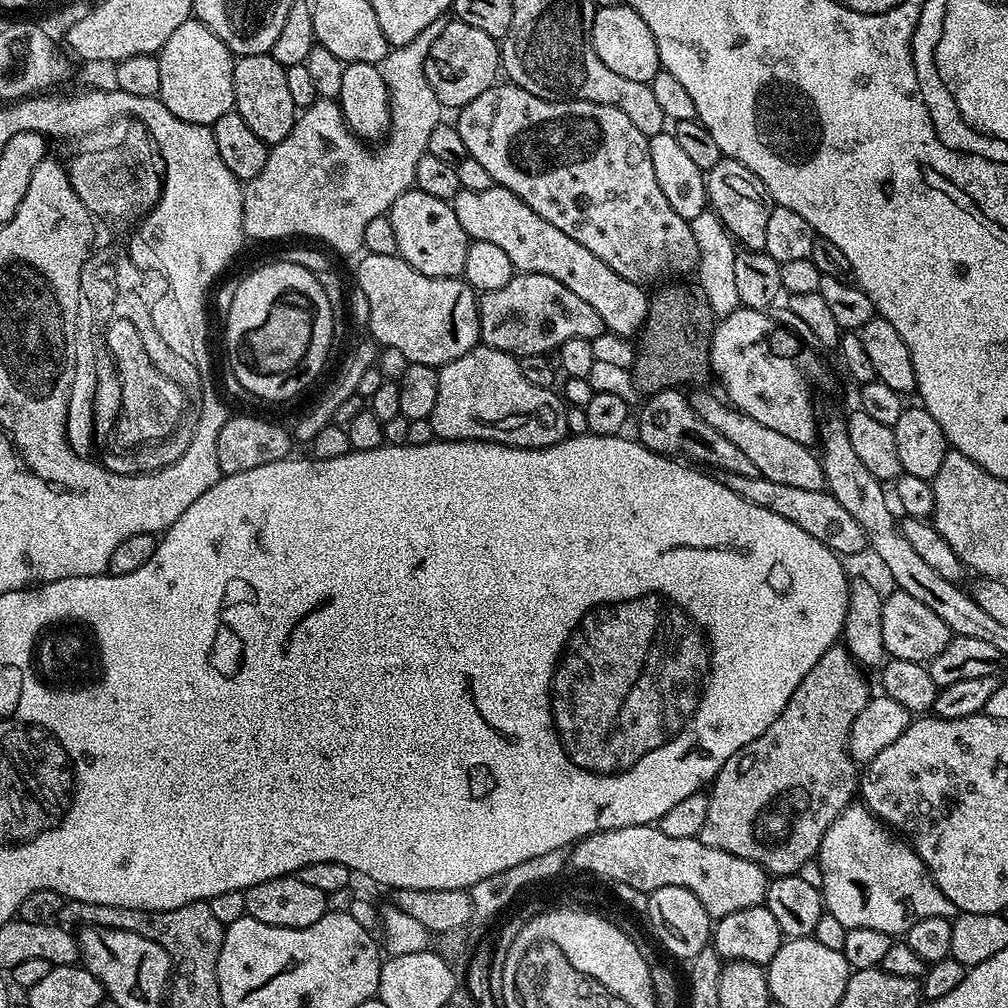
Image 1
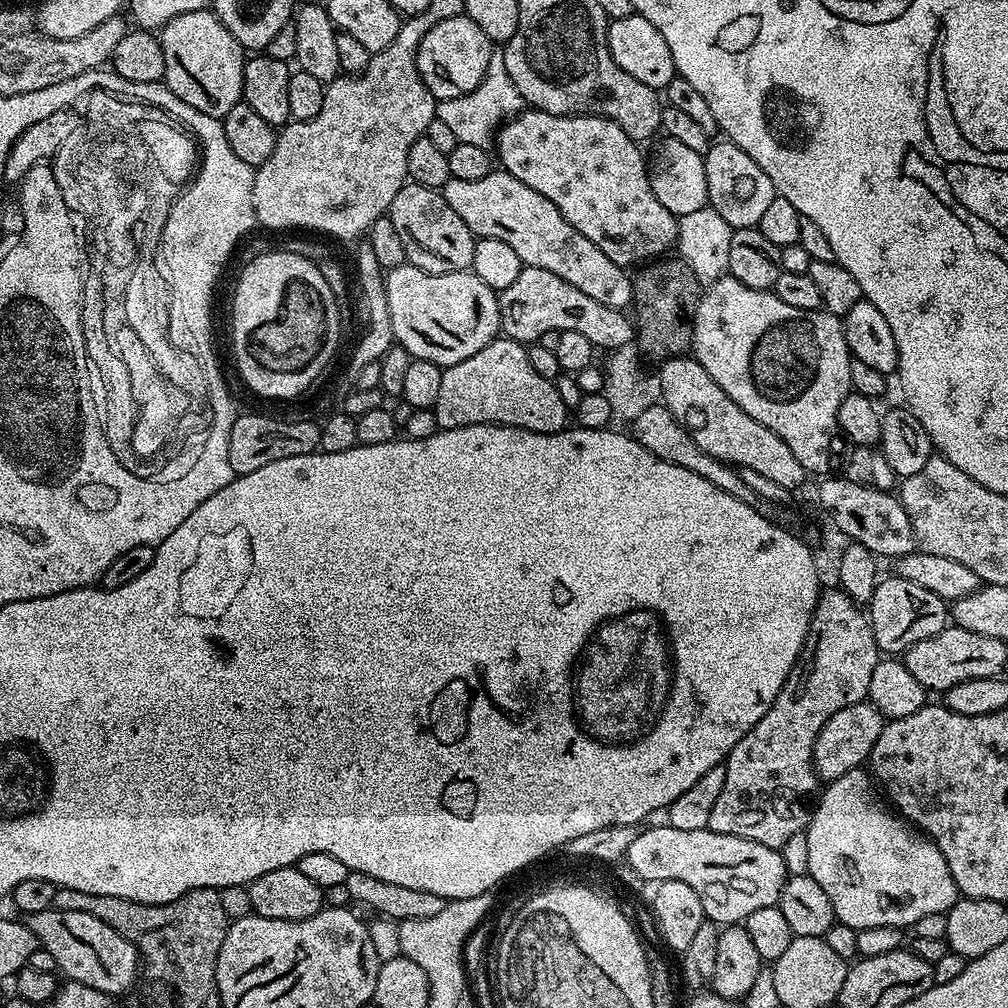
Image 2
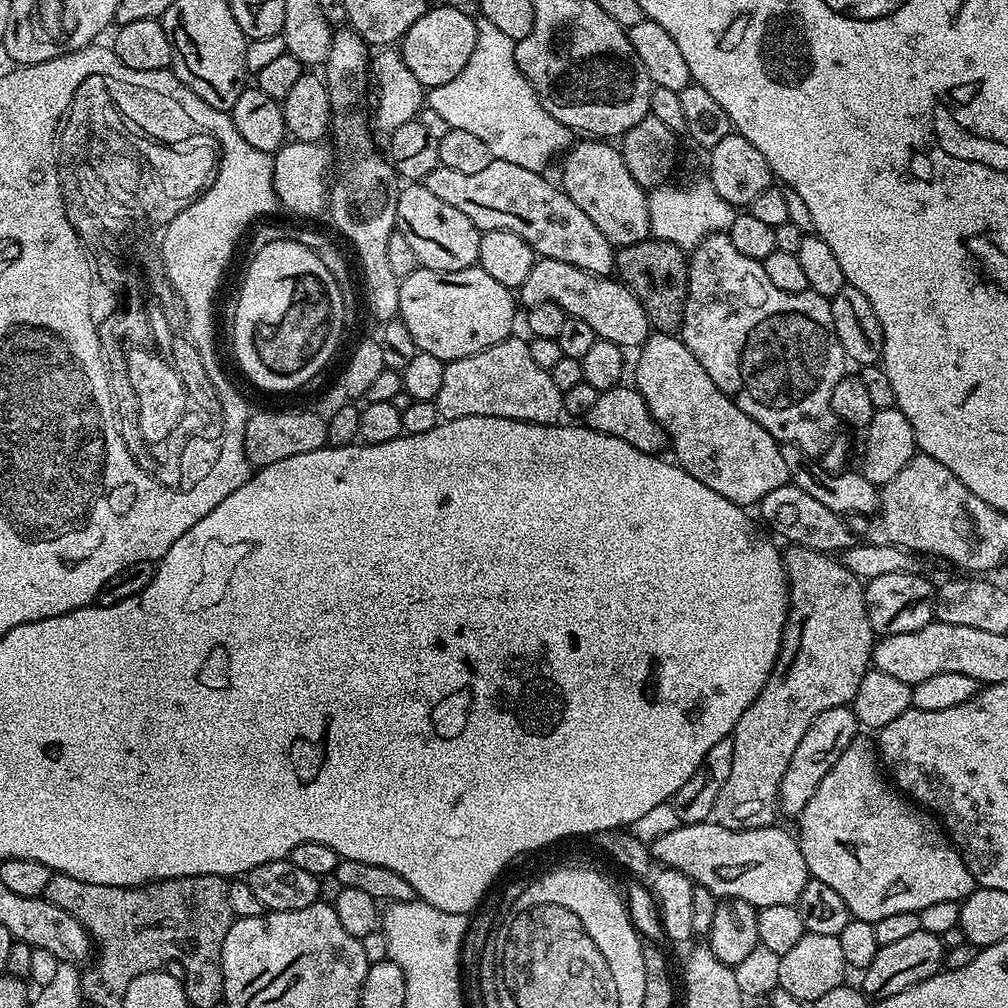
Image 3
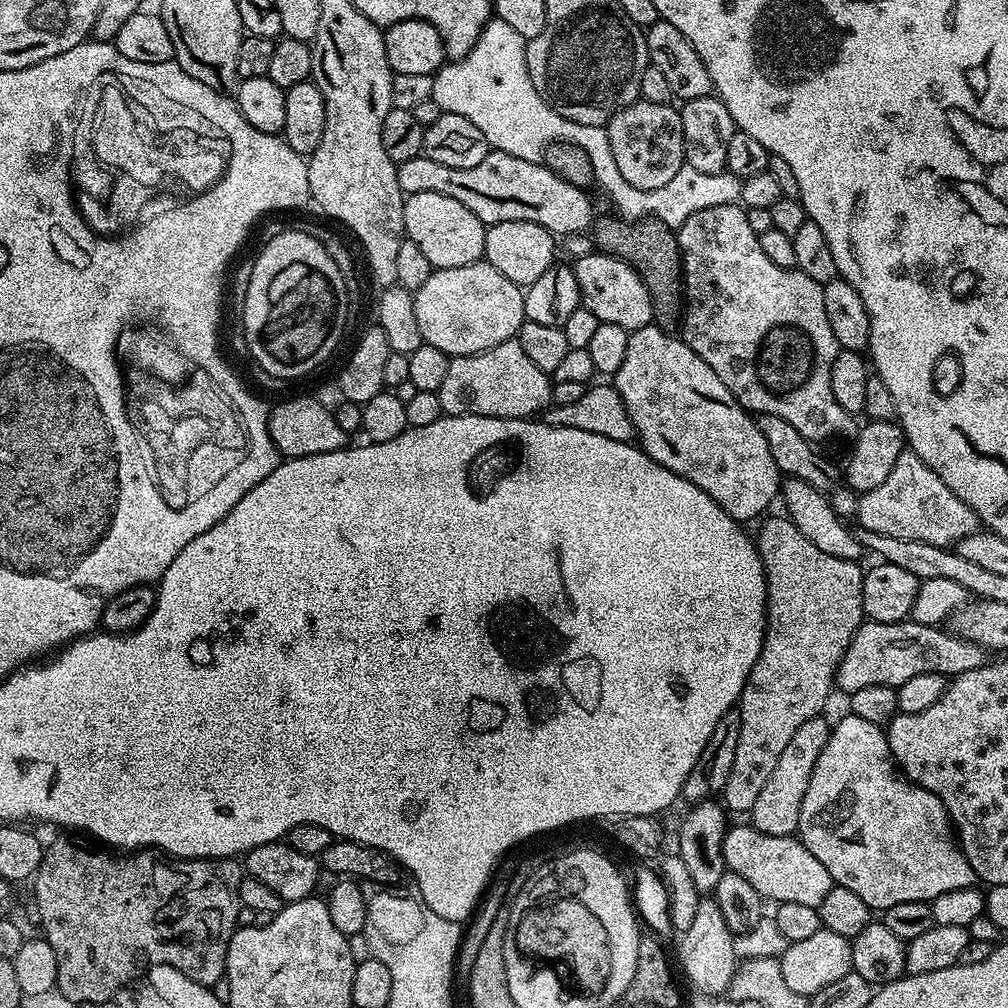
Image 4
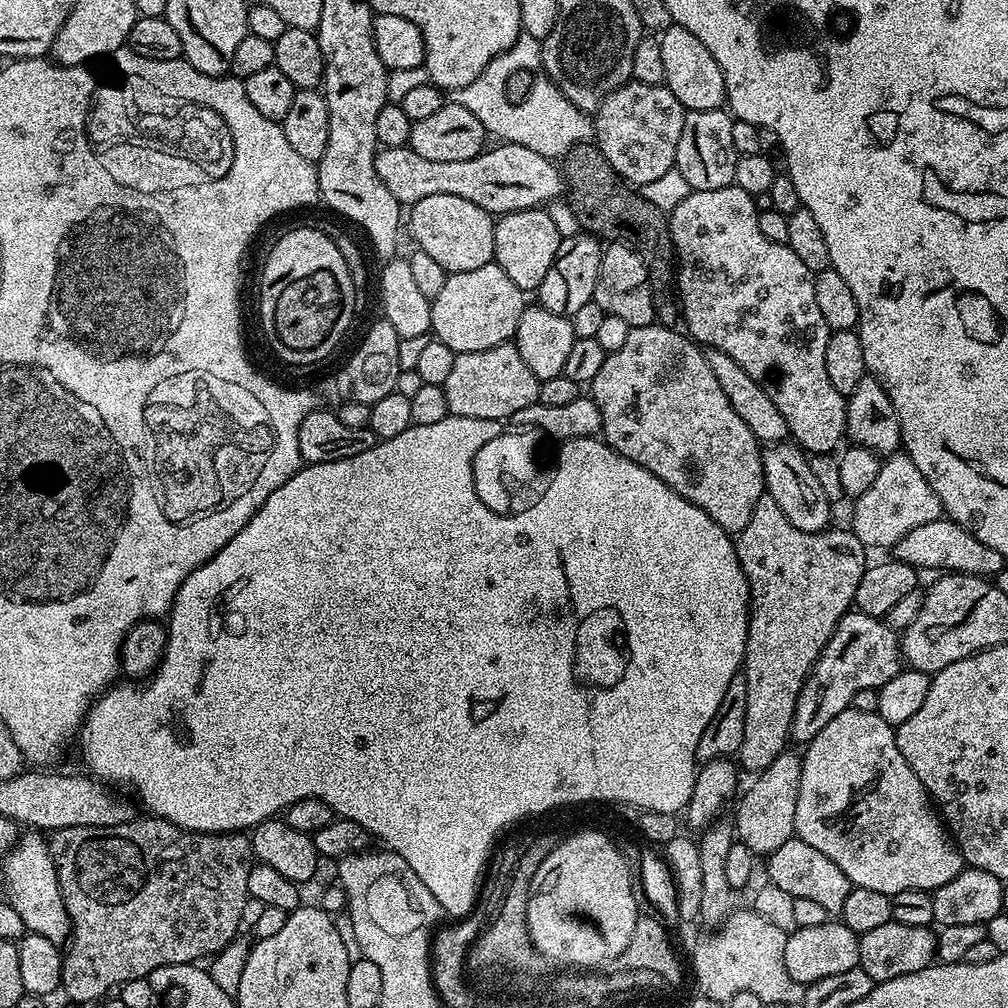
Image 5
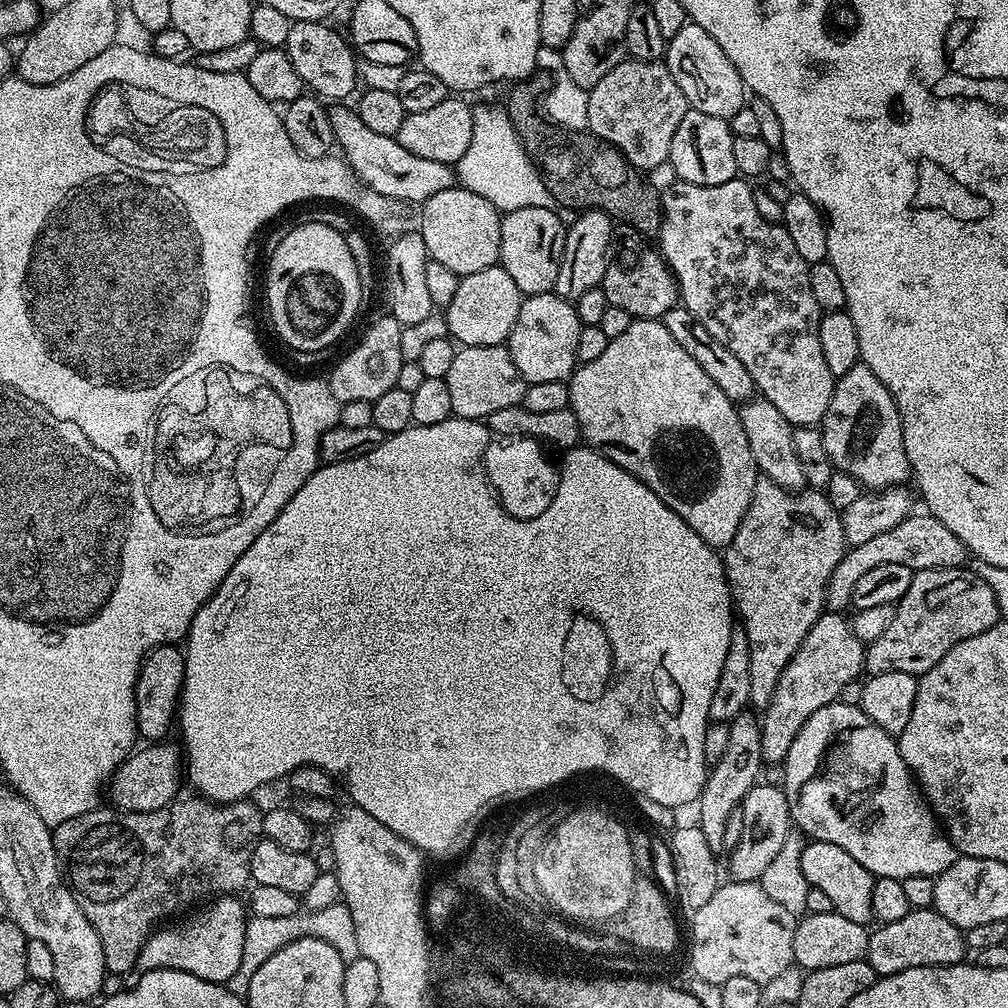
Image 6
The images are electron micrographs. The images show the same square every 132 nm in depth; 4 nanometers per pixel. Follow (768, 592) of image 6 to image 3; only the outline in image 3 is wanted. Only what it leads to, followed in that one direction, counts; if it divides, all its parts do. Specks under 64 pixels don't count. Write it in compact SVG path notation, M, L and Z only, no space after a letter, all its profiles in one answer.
M788 546L782 552L784 568L788 572L788 617L782 634L782 646L774 670L762 686L758 698L746 706L746 714L738 718L732 731L734 766L718 798L714 798L712 820L726 830L758 830L771 828L777 823L780 812L780 787L786 766L802 742L802 734L810 730L810 722L822 714L822 710L842 708L853 703L858 686L872 664L874 633L866 614L864 584L835 555L815 552L803 546Z

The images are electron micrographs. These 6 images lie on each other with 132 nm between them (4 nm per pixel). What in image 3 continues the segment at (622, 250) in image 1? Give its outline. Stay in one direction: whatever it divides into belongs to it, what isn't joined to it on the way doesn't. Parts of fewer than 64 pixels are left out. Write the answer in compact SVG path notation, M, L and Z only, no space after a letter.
M584 138L581 141L581 144L580 141L573 143L559 161L559 187L617 249L649 239L650 214L646 190L638 186L638 182L634 182L634 174L626 170L619 147L604 138Z

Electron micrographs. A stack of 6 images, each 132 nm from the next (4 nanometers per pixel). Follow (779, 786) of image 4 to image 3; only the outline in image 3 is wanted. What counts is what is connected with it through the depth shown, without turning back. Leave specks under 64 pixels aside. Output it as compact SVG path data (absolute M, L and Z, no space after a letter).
M851 707L822 710L814 722L810 722L810 730L802 734L802 742L798 742L798 750L794 750L794 758L790 758L790 766L786 766L786 774L782 776L780 787L780 812L783 815L799 817L800 811L814 798L814 790L822 782L826 774L830 774L830 766L842 758L846 746L850 746L858 736L858 723Z

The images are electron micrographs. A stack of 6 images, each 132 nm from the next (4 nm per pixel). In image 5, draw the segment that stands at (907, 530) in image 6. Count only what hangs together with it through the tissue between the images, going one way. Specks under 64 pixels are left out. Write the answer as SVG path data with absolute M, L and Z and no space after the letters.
M941 518L934 522L926 522L926 526L917 526L910 530L906 538L902 538L894 549L895 559L906 562L912 568L940 568L945 573L965 572L967 576L995 578L1006 567L1006 561L998 550L986 546L986 542L978 542L972 532L958 526L953 520Z

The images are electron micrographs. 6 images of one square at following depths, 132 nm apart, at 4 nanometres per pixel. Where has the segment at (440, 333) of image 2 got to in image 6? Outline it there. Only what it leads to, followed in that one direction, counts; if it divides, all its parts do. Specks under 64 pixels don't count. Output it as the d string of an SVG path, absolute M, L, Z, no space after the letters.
M499 266L461 276L454 298L442 312L448 324L448 336L465 348L504 344L518 318L521 299L518 286L514 286L510 274Z

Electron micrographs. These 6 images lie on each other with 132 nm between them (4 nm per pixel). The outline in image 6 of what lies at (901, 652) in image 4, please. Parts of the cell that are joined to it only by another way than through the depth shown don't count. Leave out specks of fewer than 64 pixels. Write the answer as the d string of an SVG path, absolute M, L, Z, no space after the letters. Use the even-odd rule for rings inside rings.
M825 610L810 626L810 634L802 640L802 646L794 654L778 680L778 686L760 720L762 734L762 754L769 765L783 765L786 754L798 738L798 730L806 726L814 710L835 704L841 699L843 687L848 682L861 679L866 646L854 634L851 619L844 612ZM861 672L861 673L860 673Z

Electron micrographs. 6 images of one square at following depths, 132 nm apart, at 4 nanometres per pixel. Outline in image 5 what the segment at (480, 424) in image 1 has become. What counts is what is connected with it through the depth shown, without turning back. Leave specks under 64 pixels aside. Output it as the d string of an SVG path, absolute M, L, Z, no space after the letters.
M509 342L490 346L490 350L456 353L454 367L442 387L451 415L508 422L518 410L526 410L526 406L539 401L540 382L534 370L522 362L522 354L518 354L515 343Z

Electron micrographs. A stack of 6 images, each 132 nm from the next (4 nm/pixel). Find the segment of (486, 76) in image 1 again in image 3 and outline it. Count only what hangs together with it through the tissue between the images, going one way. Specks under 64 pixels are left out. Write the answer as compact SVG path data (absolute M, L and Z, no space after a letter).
M429 7L399 41L398 51L425 90L446 86L446 82L450 82L450 78L458 78L458 74L462 74L462 66L470 62L470 54L474 54L477 21L471 20L468 14L463 8Z

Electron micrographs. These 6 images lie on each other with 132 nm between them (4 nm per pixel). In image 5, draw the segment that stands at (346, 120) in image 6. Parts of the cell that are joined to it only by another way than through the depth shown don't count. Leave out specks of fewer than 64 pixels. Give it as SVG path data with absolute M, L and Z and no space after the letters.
M507 142L489 147L466 162L430 162L422 154L414 154L410 147L381 147L374 158L374 170L386 185L386 190L394 194L401 205L411 206L430 194L454 194L454 198L466 198L474 206L502 217L507 212L517 212L527 208L547 206L565 191L562 172L551 159L530 146L518 146Z

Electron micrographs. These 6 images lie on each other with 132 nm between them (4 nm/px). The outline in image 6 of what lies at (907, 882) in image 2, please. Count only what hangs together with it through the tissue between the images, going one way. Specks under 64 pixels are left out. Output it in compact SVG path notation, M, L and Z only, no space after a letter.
M837 702L822 706L822 710L814 710L814 714L810 714L809 720L806 721L806 726L802 726L802 730L798 730L798 738L794 738L794 742L786 754L782 771L784 771L782 787L788 799L788 809L792 815L793 825L805 837L812 840L821 840L822 842L834 842L834 846L842 846L842 850L846 850L846 854L854 854L854 858L858 858L858 862L862 866L866 866L866 870L871 872L873 877L881 876L882 878L894 878L895 880L905 880L915 876L935 878L941 876L957 860L958 853L955 846L942 831L936 814L932 810L932 805L924 799L924 793L920 791L912 772L902 758L897 737L891 736L886 730L882 730L882 726L870 722L870 718L860 707Z

